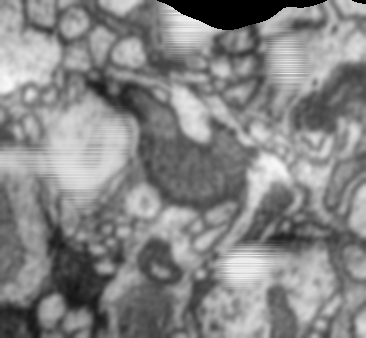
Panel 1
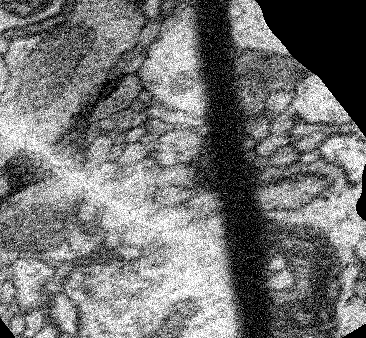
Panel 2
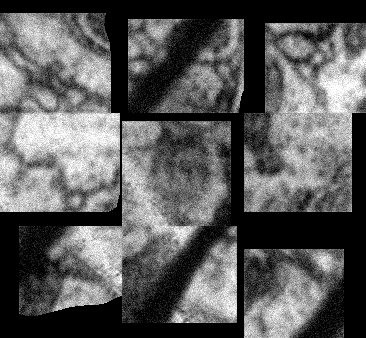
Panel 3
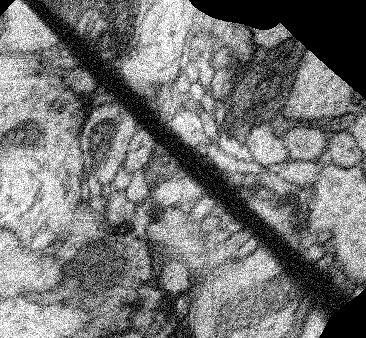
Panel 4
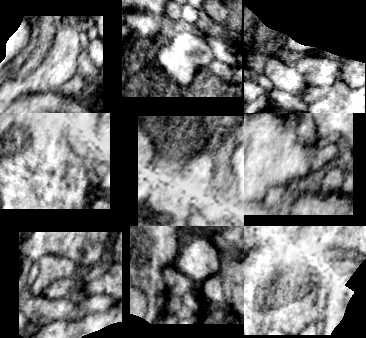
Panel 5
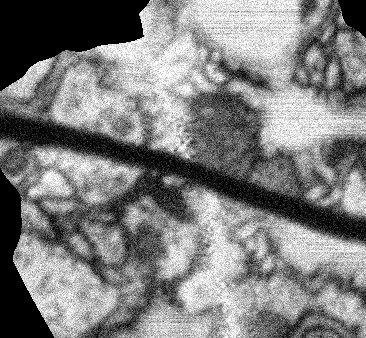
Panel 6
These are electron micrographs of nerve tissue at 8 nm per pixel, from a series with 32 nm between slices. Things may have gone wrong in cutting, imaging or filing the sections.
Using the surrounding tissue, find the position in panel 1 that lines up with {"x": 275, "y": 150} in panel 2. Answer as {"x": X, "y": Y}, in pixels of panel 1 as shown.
{"x": 230, "y": 66}

